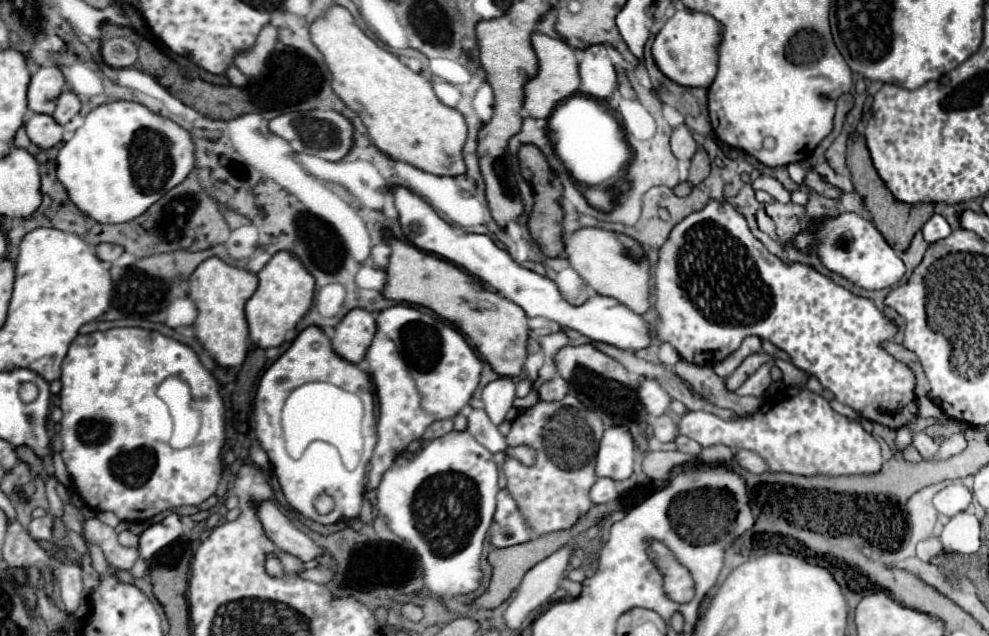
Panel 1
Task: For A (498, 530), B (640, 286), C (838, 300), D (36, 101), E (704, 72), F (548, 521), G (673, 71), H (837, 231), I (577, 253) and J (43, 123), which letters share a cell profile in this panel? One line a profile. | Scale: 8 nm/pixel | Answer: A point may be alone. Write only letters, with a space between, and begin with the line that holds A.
A
B I
C
D
E G
F
H
J

